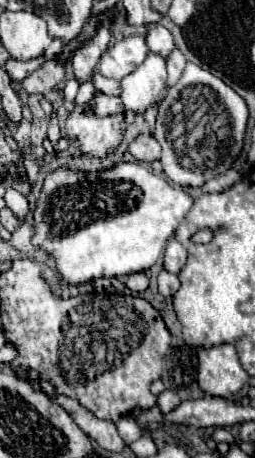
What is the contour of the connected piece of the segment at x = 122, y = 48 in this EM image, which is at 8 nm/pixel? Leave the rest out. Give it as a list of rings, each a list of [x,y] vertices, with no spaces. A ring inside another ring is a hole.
[[[135,35],[135,37],[125,37],[119,43],[111,45],[105,55],[101,55],[99,61],[99,71],[101,75],[109,79],[123,79],[127,77],[143,59],[147,57],[147,45],[145,39]]]

